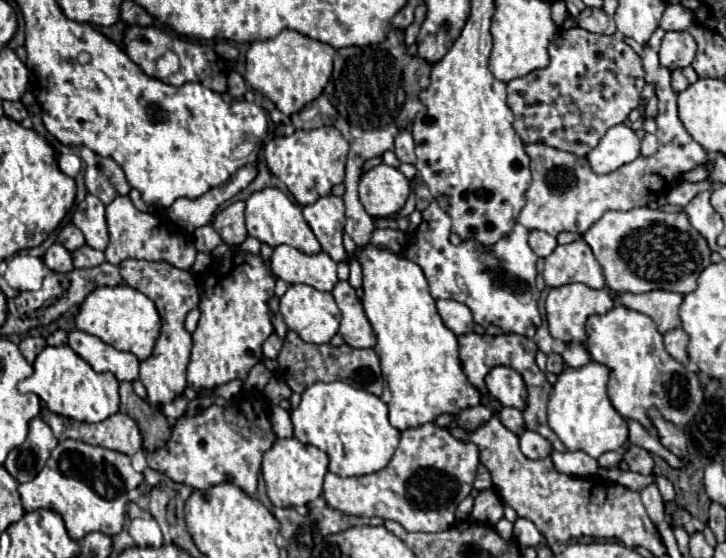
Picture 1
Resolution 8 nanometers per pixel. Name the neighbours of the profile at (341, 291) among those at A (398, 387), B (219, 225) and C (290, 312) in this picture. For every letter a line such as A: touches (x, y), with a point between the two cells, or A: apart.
A: touches (370, 323)
B: apart
C: touches (338, 310)

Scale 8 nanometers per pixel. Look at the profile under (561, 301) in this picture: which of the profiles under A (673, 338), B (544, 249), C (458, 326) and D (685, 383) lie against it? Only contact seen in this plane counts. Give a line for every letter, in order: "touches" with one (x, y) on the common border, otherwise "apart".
A: apart
B: apart
C: apart
D: touches (591, 316)

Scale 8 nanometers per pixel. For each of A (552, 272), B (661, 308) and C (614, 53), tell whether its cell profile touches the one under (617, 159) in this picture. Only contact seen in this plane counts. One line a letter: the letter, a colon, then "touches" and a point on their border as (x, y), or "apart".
A: apart
B: apart
C: touches (602, 137)

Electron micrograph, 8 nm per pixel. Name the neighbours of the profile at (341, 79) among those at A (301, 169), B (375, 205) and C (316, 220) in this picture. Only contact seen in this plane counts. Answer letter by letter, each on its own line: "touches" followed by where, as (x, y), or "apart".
A: touches (348, 149)
B: touches (360, 199)
C: touches (344, 214)

